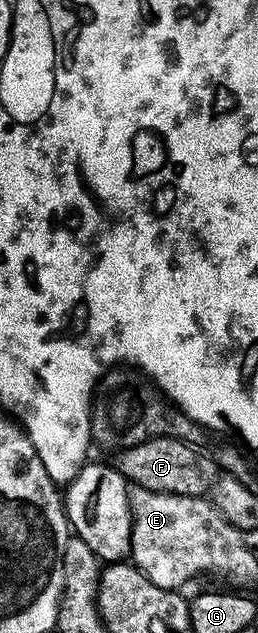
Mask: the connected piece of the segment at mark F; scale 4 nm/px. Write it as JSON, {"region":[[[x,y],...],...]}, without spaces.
{"region":[[[159,436],[138,446],[119,449],[114,466],[129,485],[145,488],[151,492],[169,492],[179,496],[199,496],[211,493],[218,475],[218,465],[211,455],[199,447],[178,442],[174,438]]]}

